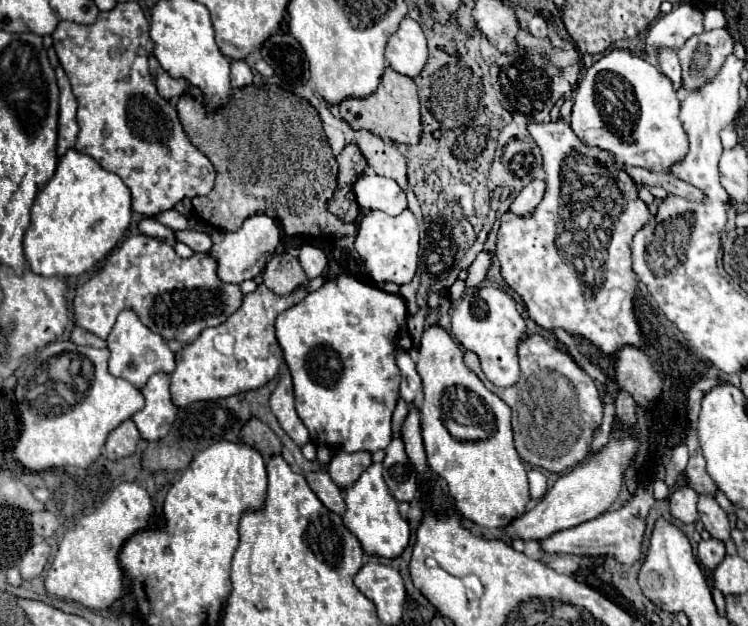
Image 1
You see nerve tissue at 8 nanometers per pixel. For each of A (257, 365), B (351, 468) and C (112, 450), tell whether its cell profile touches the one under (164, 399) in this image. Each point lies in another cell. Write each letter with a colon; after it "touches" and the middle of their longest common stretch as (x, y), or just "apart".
A: touches (171, 392)
B: apart
C: touches (137, 428)

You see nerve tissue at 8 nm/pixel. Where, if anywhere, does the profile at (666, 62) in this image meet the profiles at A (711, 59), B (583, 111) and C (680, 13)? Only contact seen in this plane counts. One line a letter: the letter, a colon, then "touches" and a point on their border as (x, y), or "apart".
A: touches (680, 69)
B: touches (669, 80)
C: touches (664, 47)

